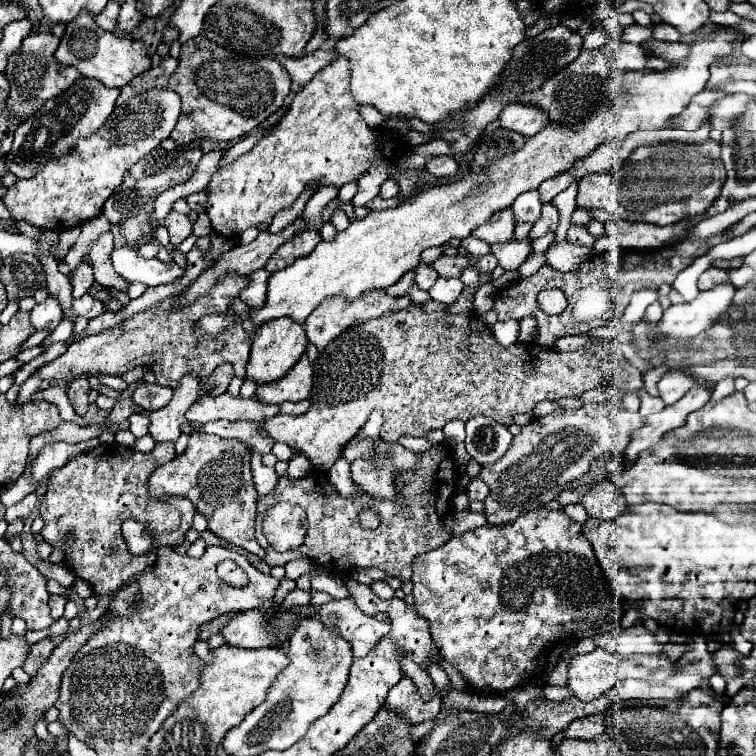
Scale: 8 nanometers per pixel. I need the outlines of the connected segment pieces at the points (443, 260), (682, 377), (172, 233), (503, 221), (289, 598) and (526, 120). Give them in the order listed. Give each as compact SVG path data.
M455 255L455 257L439 257L435 263L429 265L431 269L437 271L439 277L459 277L459 273L465 269L465 267L473 267L473 263L461 255Z
M673 371L673 373L663 375L663 379L657 383L657 391L659 391L659 397L667 405L671 405L671 403L679 401L693 385L695 385L695 377L693 375Z
M171 211L165 219L165 227L169 231L169 237L171 237L171 245L179 245L183 239L187 239L193 231L193 223L187 215L183 213L177 213L177 211Z
M503 209L503 211L497 211L493 213L493 217L485 223L485 225L479 225L473 235L489 245L493 243L505 243L513 237L513 229L515 229L515 223L513 223L513 213L511 209Z
M296 588L285 597L282 606L284 609L289 610L293 605L301 606L308 604L310 598L309 592Z
M511 103L505 107L505 111L499 117L501 127L517 131L525 137L531 137L535 133L539 133L547 123L547 113L543 113L537 107L531 105L521 105L521 103Z

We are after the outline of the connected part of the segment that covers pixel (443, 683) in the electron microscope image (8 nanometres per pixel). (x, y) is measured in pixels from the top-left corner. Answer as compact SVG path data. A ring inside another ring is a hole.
M429 661L429 665L427 665L427 673L431 675L433 683L439 687L439 695L445 695L447 687L449 687L449 679L447 679L445 671L439 667L439 663L435 663L435 661Z

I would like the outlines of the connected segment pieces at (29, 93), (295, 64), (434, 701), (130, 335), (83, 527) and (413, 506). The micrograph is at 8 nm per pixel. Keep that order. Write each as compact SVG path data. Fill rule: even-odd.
M31 33L29 37L25 37L25 43L21 45L21 49L17 49L17 53L13 53L7 59L7 67L3 71L3 75L9 81L9 95L7 95L7 109L19 119L25 121L27 117L31 117L37 109L43 107L45 101L61 95L65 89L69 89L79 73L73 67L65 67L59 65L57 61L53 61L53 53L59 45L59 37L51 35L51 33Z
M317 49L311 55L303 55L303 57L297 57L297 59L281 57L281 61L287 61L287 73L291 75L291 79L297 81L297 83L301 83L301 85L305 85L305 83L309 83L313 79L315 73L319 73L335 57L337 57L337 53L333 49L331 51Z
M403 677L387 695L385 701L393 711L401 713L403 719L411 725L419 725L427 719L437 717L441 709L441 697L437 695L437 687L433 691L433 697L429 701L423 701L421 695L417 693L415 683L409 677Z
M229 273L227 277L221 277L221 281L209 291L207 297L197 299L195 303L187 305L185 309L169 311L169 307L173 305L175 297L167 297L159 305L125 319L119 327L113 327L113 329L103 331L99 335L85 337L79 343L69 343L67 351L61 357L57 357L55 361L43 365L37 373L33 373L21 385L19 395L17 395L17 405L19 403L21 405L29 403L31 397L41 391L41 385L45 381L47 383L57 383L61 387L67 387L67 383L73 381L75 377L91 377L91 375L95 375L95 377L97 375L121 377L125 371L133 369L135 365L147 365L151 371L157 373L157 383L163 385L163 387L171 387L171 389L175 389L179 385L179 381L181 381L181 377L185 373L197 375L199 377L199 385L203 389L203 393L199 397L199 401L201 401L207 395L203 381L205 381L205 377L209 377L213 373L213 369L217 365L231 363L235 367L236 376L243 377L245 375L245 365L247 365L247 359L249 359L251 339L243 331L241 325L235 325L235 327L227 329L219 337L207 337L207 335L195 337L193 323L199 317L203 317L203 315L229 311L231 299L237 297L247 283L249 281L245 277Z
M111 443L97 445L89 453L73 457L69 465L63 465L63 469L51 473L47 493L39 505L41 519L45 521L41 535L49 545L61 547L63 535L75 529L75 543L65 549L65 563L79 579L85 579L95 593L111 595L123 585L123 581L131 579L135 573L141 574L147 566L156 562L157 556L153 552L141 557L129 555L121 537L121 523L125 519L133 517L145 523L159 545L175 547L183 543L185 531L191 529L195 515L189 499L171 497L169 501L159 503L147 493L147 477L161 463L167 463L173 457L173 443L157 443L149 453Z
M435 445L427 453L421 455L419 465L413 475L401 475L397 477L399 491L407 497L407 507L397 507L393 501L373 501L369 495L365 495L359 489L359 499L349 501L343 499L335 487L327 481L327 477L319 475L307 475L297 481L291 481L287 477L281 477L273 495L269 495L267 503L261 501L261 509L279 501L291 501L299 505L307 513L307 535L299 549L289 549L285 553L277 553L273 549L267 549L265 561L269 567L285 565L299 555L307 555L315 559L323 567L337 567L341 571L351 571L359 567L377 567L393 577L407 581L411 577L411 563L417 555L429 553L443 545L451 531L443 525L445 511L451 505L451 497L455 491L455 465L449 453L449 447ZM363 509L371 509L379 515L379 527L377 529L361 529L359 513Z

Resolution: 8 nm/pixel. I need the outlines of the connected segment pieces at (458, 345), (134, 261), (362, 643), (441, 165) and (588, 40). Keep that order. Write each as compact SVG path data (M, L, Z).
M429 301L421 307L411 303L409 309L387 313L385 317L349 327L321 351L315 363L311 363L307 355L303 355L283 379L257 387L255 395L257 399L275 405L281 405L285 401L299 403L309 397L315 381L315 389L309 397L313 403L311 409L299 417L279 413L271 419L263 419L259 429L261 435L271 437L275 443L285 443L295 453L305 455L315 469L329 471L337 461L341 447L365 425L373 409L383 411L385 423L381 427L381 437L391 443L395 443L403 435L425 437L429 431L443 429L445 423L453 419L469 421L477 415L491 417L503 425L511 425L513 415L529 413L539 401L579 397L581 393L599 387L601 381L611 373L621 373L621 367L625 363L625 359L621 359L623 355L617 343L605 339L603 343L595 339L593 347L571 353L541 349L535 343L513 343L511 347L501 347L477 315L447 315L445 309L447 307L437 301Z
M115 247L111 251L113 269L131 283L145 283L147 287L171 283L179 279L185 269L179 265L167 265L159 259L145 259L135 247Z
M351 597L331 599L329 603L317 609L317 619L327 629L337 629L339 637L351 643L353 657L361 659L389 633L389 623L377 621L371 615L365 615Z
M439 155L439 157L431 157L425 165L425 169L441 179L441 177L453 177L457 171L459 171L459 163L453 159L453 157L445 157L445 155Z
M595 27L595 29L591 29L591 31L585 35L583 47L587 47L587 49L597 49L597 47L603 47L607 41L609 41L609 39L607 39L603 27Z

